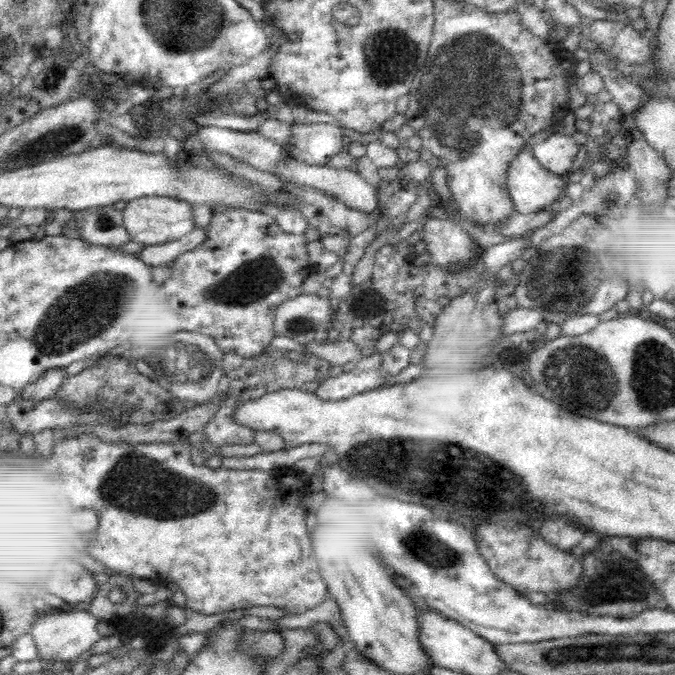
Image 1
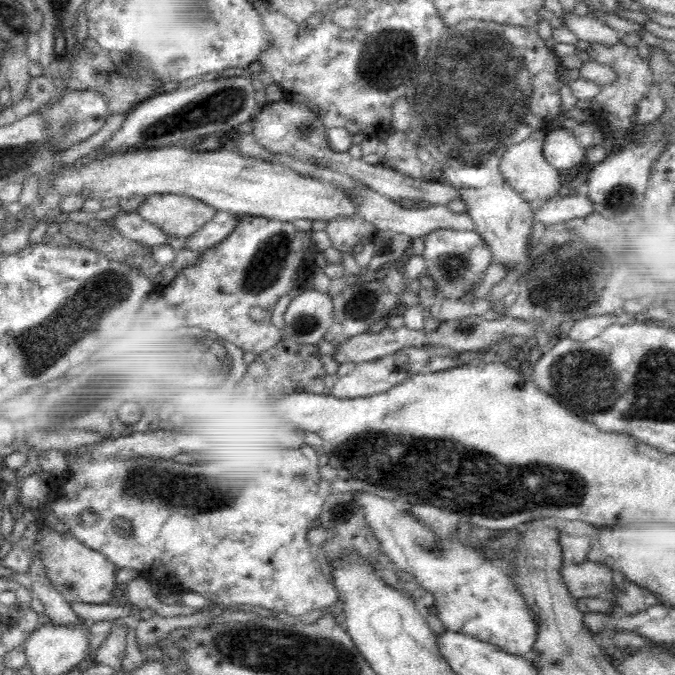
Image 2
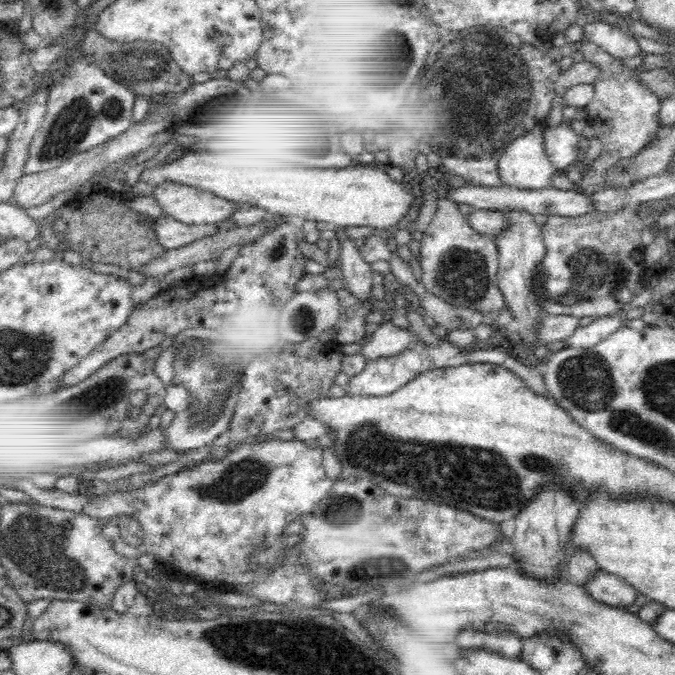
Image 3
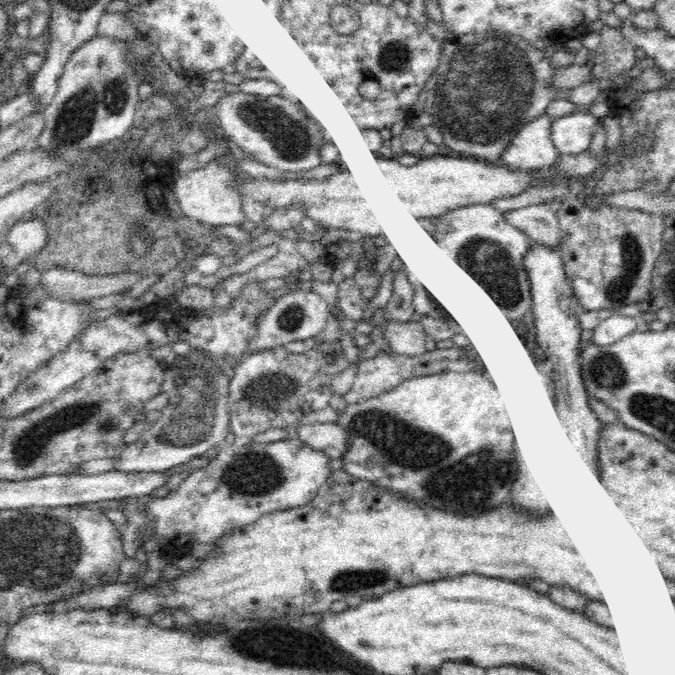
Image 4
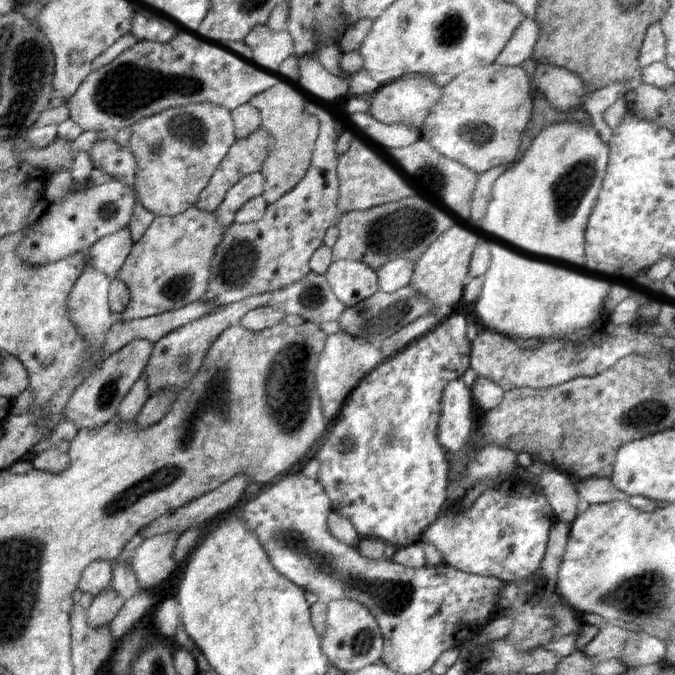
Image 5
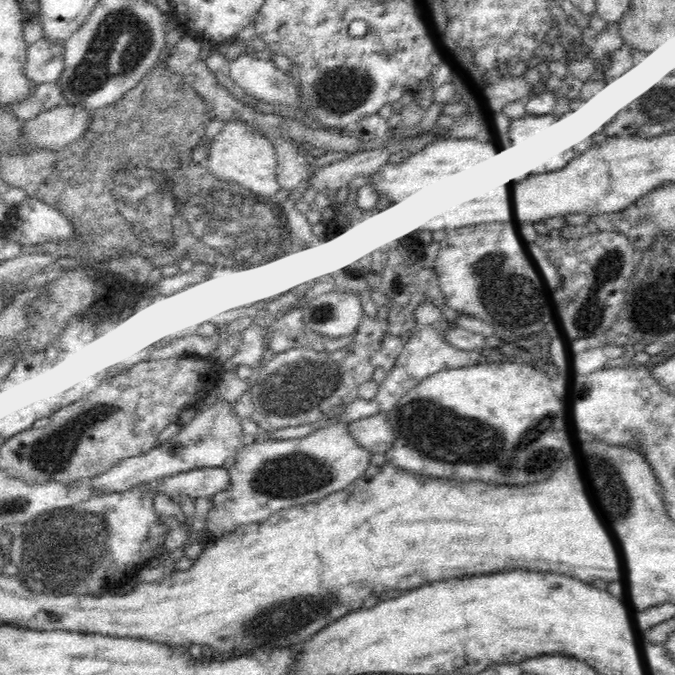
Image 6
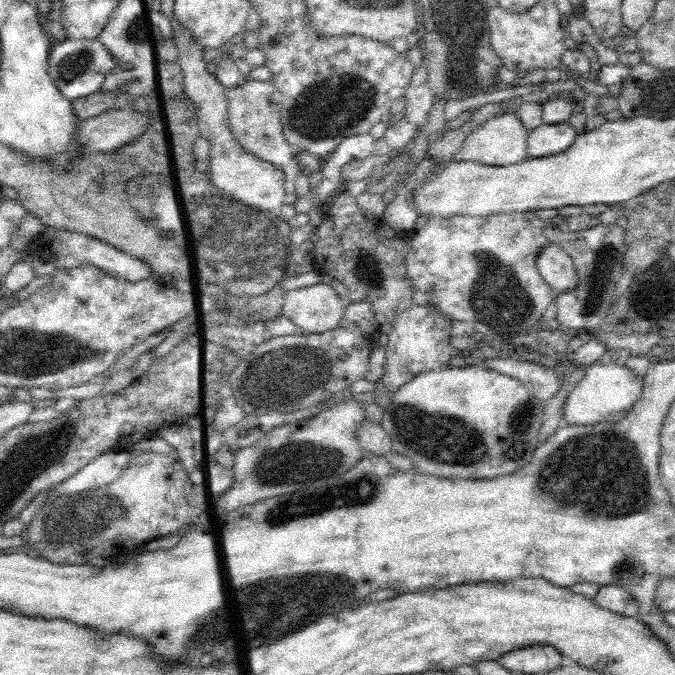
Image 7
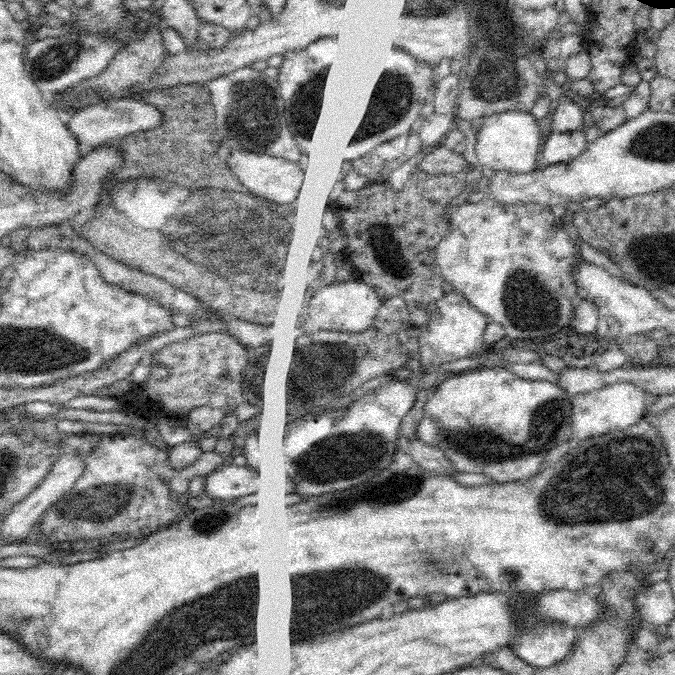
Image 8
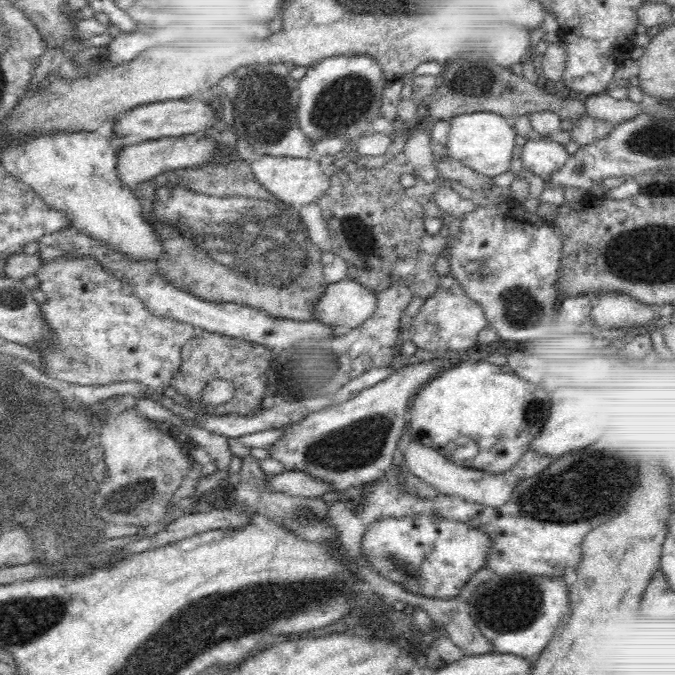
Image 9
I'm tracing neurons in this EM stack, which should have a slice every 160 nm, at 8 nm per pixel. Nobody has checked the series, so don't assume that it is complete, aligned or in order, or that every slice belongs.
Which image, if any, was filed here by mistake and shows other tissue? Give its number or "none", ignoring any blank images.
5

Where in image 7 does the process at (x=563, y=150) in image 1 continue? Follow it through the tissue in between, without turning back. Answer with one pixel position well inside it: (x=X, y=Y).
(x=549, y=140)

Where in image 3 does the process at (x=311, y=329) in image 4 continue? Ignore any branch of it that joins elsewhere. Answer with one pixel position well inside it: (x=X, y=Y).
(x=308, y=315)

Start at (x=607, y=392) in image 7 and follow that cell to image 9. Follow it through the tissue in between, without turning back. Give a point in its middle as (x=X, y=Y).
(x=578, y=416)

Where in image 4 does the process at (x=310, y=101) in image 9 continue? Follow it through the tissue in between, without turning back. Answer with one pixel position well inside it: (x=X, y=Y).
(x=398, y=54)

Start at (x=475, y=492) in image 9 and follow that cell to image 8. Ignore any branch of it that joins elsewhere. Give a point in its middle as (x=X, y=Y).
(x=431, y=459)

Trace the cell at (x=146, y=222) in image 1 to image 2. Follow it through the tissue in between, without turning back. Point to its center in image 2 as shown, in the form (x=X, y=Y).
(x=177, y=216)

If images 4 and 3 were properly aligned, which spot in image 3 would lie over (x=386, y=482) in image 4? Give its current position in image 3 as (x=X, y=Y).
(x=403, y=472)

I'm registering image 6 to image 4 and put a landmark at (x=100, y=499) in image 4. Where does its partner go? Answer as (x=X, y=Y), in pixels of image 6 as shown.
(x=126, y=501)

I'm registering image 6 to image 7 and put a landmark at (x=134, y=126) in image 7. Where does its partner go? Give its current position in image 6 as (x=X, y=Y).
(x=117, y=107)

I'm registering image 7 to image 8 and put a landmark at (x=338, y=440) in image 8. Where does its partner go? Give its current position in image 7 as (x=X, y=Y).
(x=319, y=439)

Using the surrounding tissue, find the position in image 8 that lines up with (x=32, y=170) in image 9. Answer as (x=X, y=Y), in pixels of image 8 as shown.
(x=11, y=167)

